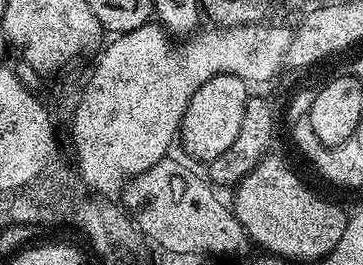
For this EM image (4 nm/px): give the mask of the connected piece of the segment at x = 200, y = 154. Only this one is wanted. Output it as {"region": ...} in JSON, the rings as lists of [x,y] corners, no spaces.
{"region":[[[218,74],[206,81],[190,98],[189,105],[185,108],[185,116],[180,122],[178,144],[184,147],[185,154],[203,162],[209,162],[224,154],[238,137],[243,110],[246,109],[249,97],[249,85],[234,74]]]}

